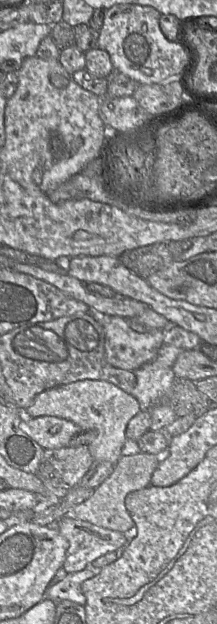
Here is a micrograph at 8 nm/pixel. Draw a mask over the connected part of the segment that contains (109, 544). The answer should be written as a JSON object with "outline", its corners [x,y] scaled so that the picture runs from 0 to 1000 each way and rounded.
{"outline":[[[313,827],[276,832],[258,846],[318,870],[286,907],[309,918],[378,915],[452,893],[562,881],[590,869],[562,853]]]}

